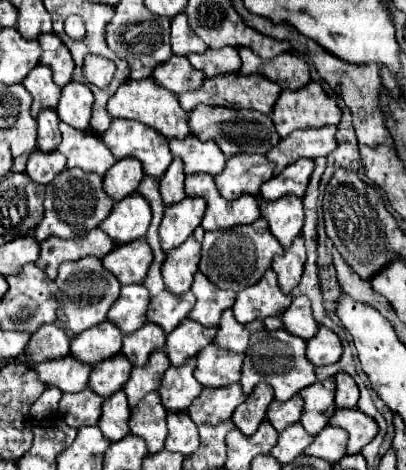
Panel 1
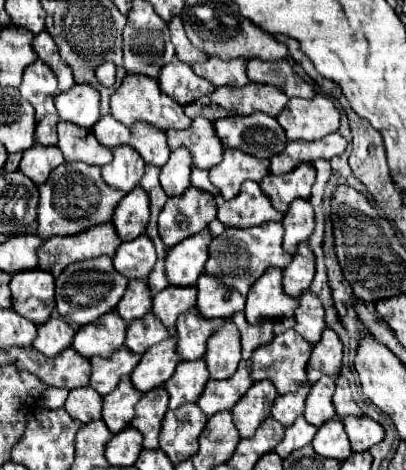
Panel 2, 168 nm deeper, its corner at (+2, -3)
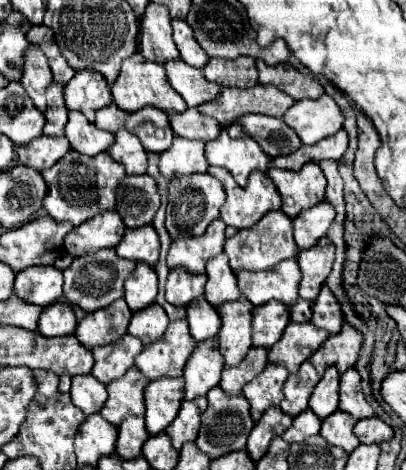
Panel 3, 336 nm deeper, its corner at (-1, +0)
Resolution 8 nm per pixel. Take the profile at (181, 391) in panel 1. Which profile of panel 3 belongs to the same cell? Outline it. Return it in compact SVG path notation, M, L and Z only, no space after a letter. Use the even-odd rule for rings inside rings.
M218 338L200 342L186 368L184 368L184 380L186 380L186 400L194 400L198 396L206 396L206 392L220 382L220 374L224 370L224 358L218 350Z

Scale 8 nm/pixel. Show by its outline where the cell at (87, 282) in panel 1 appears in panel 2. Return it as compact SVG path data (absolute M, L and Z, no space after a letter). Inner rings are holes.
M101 255L101 257L89 259L89 261L73 263L73 265L65 267L65 271L61 271L61 275L55 279L57 311L65 321L73 321L77 325L93 323L95 319L99 319L101 315L105 315L117 307L117 303L121 301L121 295L125 293L127 283L129 281L119 271L115 271L111 257ZM75 277L85 277L85 279L79 281Z

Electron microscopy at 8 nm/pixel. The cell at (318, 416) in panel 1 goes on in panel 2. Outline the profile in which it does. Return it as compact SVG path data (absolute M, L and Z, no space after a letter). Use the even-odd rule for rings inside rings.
M321 377L317 383L311 385L311 391L307 395L305 413L303 413L307 423L321 427L323 423L327 423L329 419L337 415L333 401L331 401L333 391L335 391L335 381L331 377Z

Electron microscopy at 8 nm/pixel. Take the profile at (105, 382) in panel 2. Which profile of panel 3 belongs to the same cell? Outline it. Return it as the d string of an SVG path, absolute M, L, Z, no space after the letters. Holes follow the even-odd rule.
M130 334L122 336L120 340L116 340L112 344L94 348L92 354L94 354L96 362L94 362L92 374L102 384L108 384L108 382L120 378L134 364L134 358L142 352L142 348L144 348L142 342Z

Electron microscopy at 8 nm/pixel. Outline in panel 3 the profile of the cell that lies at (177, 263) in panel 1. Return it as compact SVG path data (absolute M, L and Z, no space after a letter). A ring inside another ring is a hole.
M218 218L206 228L204 236L172 240L172 246L168 250L168 266L186 266L188 272L202 274L206 270L206 262L224 250L224 228L226 224Z

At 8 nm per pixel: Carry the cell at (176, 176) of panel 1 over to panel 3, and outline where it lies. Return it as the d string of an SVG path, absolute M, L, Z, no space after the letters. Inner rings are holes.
M176 136L172 146L160 154L160 172L168 180L206 170L208 160L204 156L204 142L200 140L180 140L180 136Z

